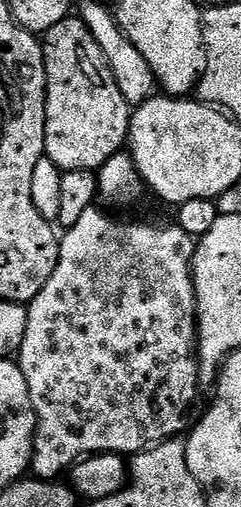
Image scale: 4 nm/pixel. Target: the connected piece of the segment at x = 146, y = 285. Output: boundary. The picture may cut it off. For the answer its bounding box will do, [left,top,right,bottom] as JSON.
[17,205,201,481]

